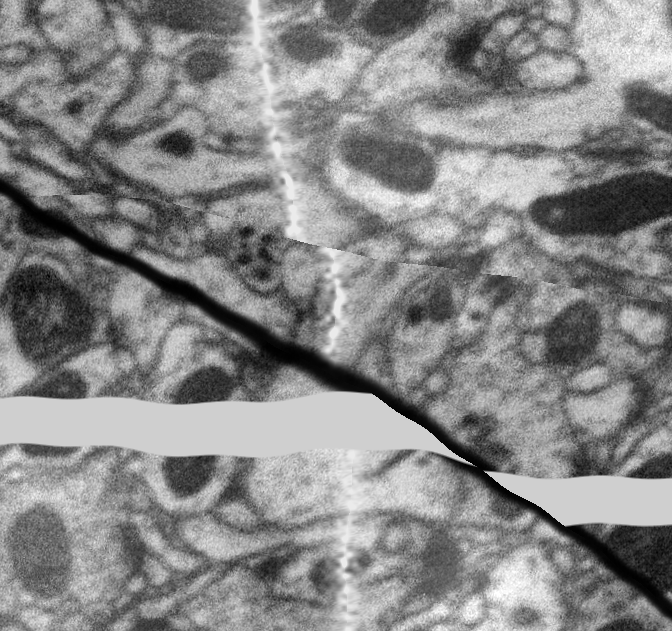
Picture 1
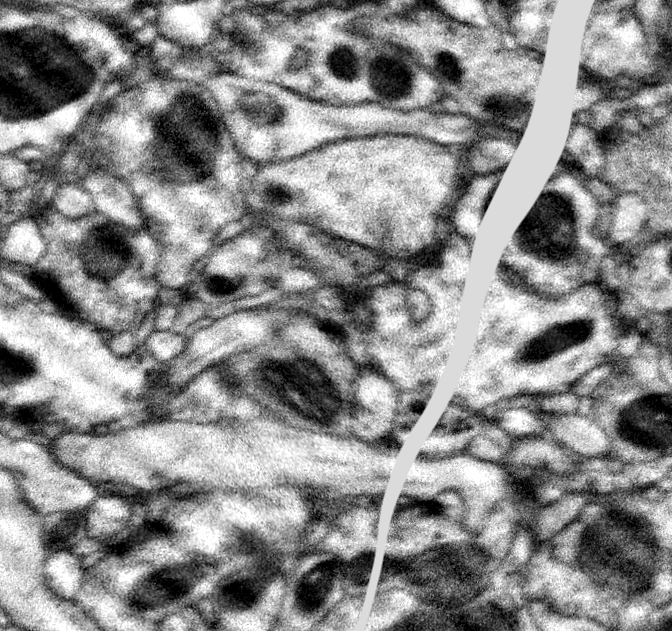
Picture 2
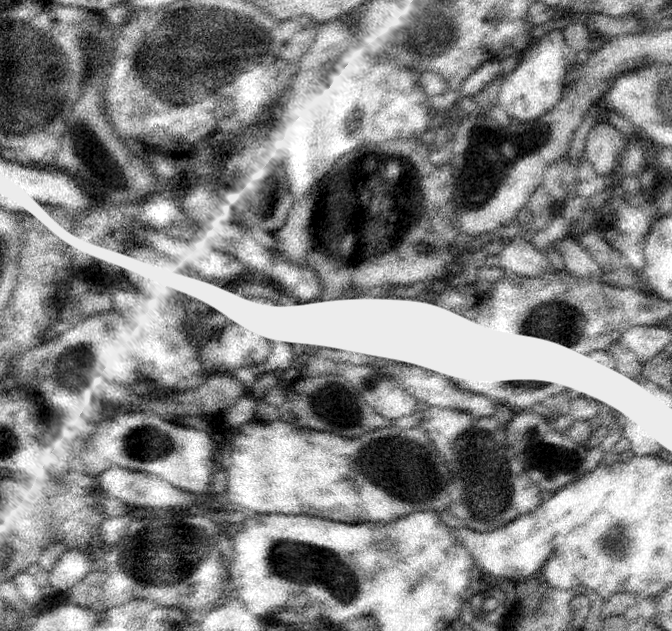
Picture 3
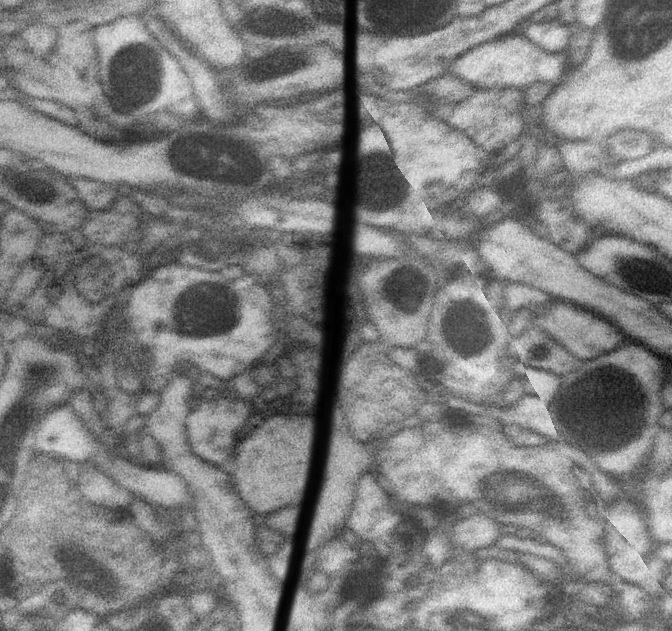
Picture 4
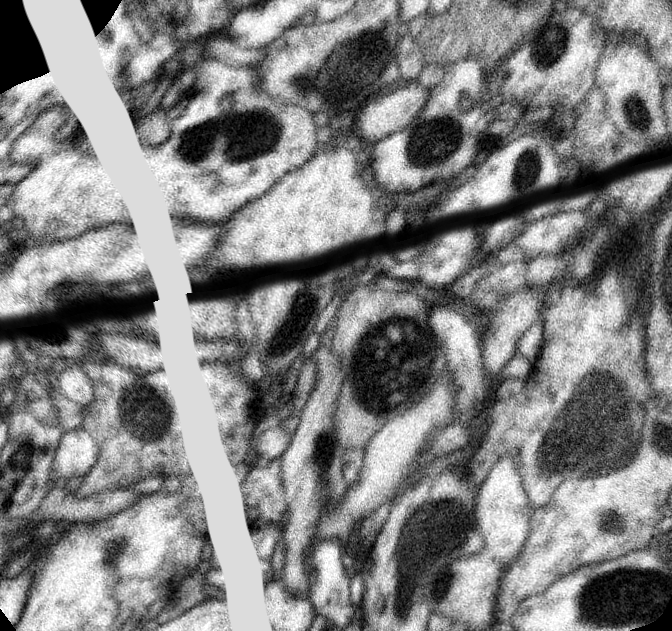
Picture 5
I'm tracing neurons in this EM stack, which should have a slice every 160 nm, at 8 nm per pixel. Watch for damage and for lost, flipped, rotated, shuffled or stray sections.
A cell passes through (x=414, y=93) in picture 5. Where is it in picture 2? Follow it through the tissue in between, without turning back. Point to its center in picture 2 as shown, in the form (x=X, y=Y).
(x=484, y=155)

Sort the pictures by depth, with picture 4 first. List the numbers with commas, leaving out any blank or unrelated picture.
4, 1, 2, 5, 3

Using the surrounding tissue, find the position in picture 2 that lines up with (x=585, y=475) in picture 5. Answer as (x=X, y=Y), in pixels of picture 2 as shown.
(x=421, y=598)

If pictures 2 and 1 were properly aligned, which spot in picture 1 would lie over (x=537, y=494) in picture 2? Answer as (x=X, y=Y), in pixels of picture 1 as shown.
(x=114, y=152)

